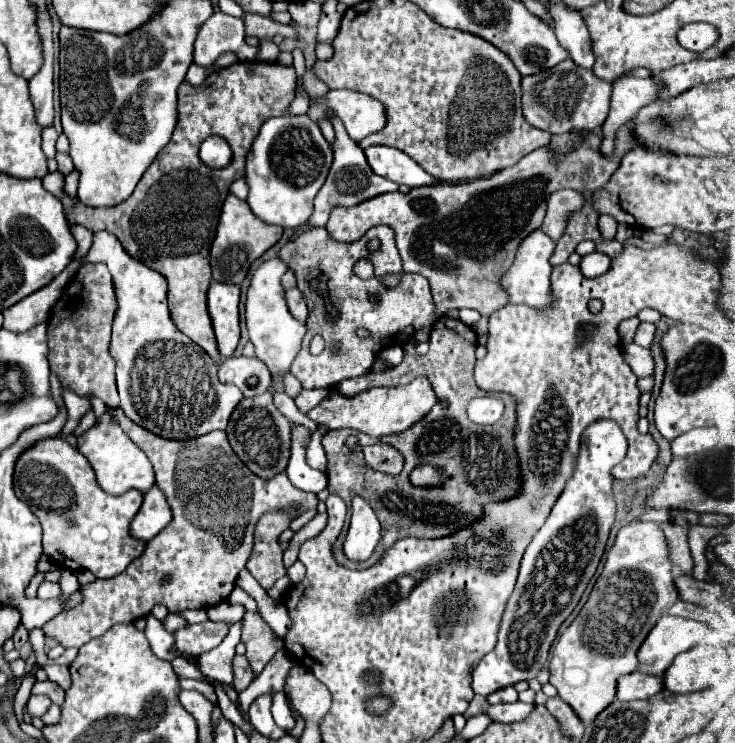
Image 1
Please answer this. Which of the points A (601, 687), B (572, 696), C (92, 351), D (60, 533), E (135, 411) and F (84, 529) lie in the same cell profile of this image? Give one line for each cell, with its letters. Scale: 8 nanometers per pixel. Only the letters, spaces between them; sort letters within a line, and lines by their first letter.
A B
C
D F
E

